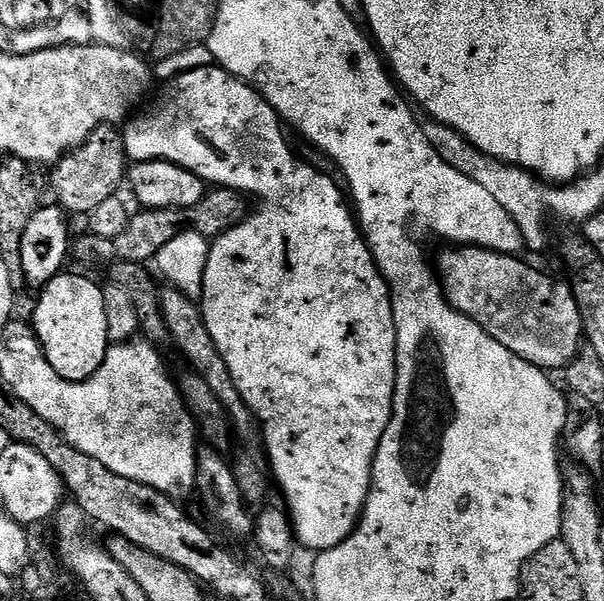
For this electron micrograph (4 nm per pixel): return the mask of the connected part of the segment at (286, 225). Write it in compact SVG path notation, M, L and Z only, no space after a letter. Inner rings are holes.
M210 65L175 76L162 87L165 88L157 95L157 107L143 112L142 115L134 114L124 124L125 158L133 163L161 159L165 163L174 163L187 169L192 175L198 175L206 184L214 188L228 189L242 196L243 194L261 195L261 204L258 205L254 215L249 215L246 219L244 216L230 231L225 231L212 240L203 273L199 306L207 333L219 357L224 361L237 391L241 394L241 403L253 414L261 430L267 463L268 466L269 463L273 466L272 478L277 478L281 483L289 483L285 487L285 499L289 502L287 510L296 542L300 546L302 543L307 550L313 551L312 553L330 551L353 534L353 528L361 518L365 499L369 495L369 485L373 479L373 458L377 455L377 446L381 443L389 419L393 416L393 386L397 376L397 334L393 328L393 305L389 302L389 284L377 269L377 263L373 260L369 244L365 242L365 236L361 233L350 204L348 202L345 204L341 200L342 188L338 180L331 179L323 172L316 171L311 164L293 156L293 151L289 148L284 133L281 132L282 120L248 83L224 74L216 65Z

